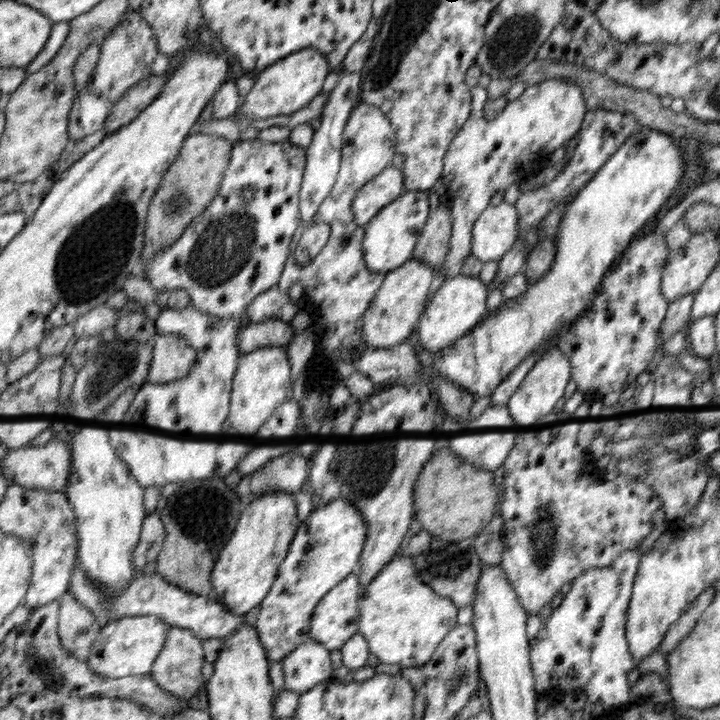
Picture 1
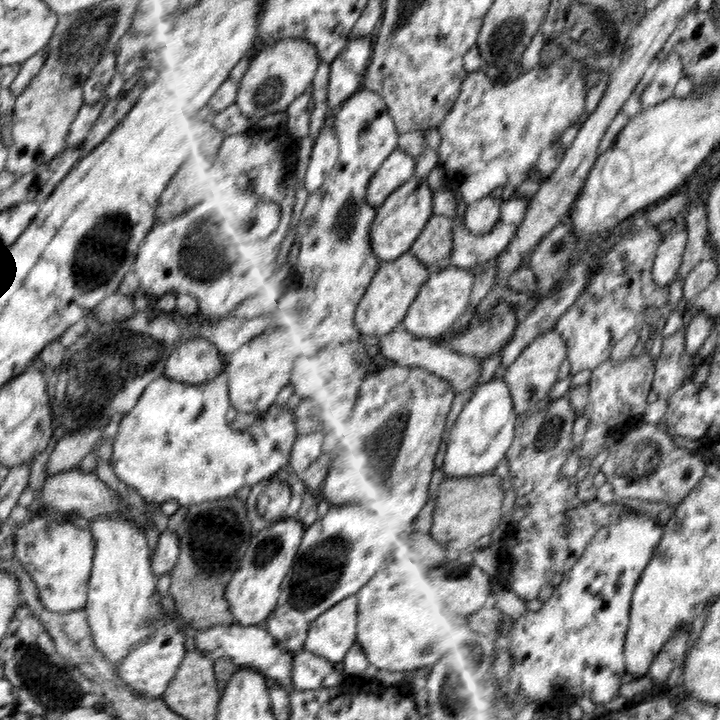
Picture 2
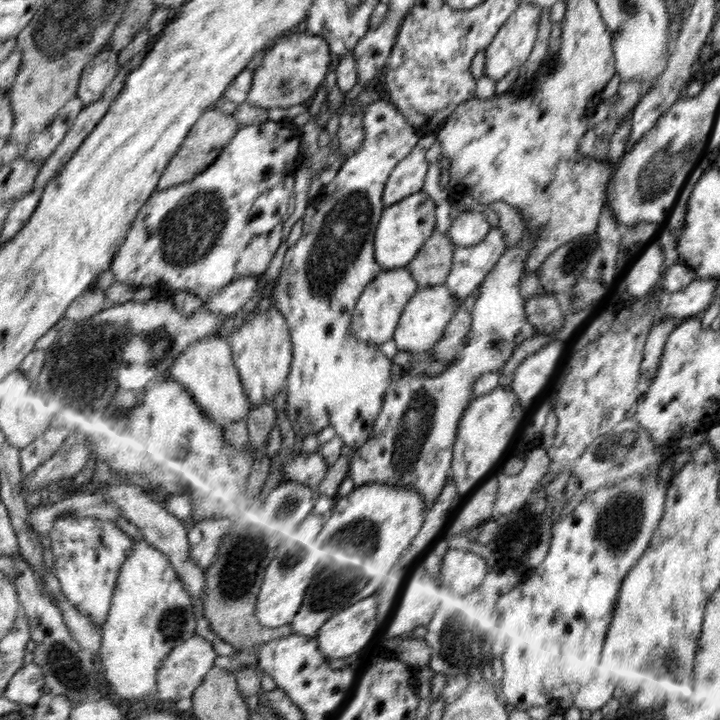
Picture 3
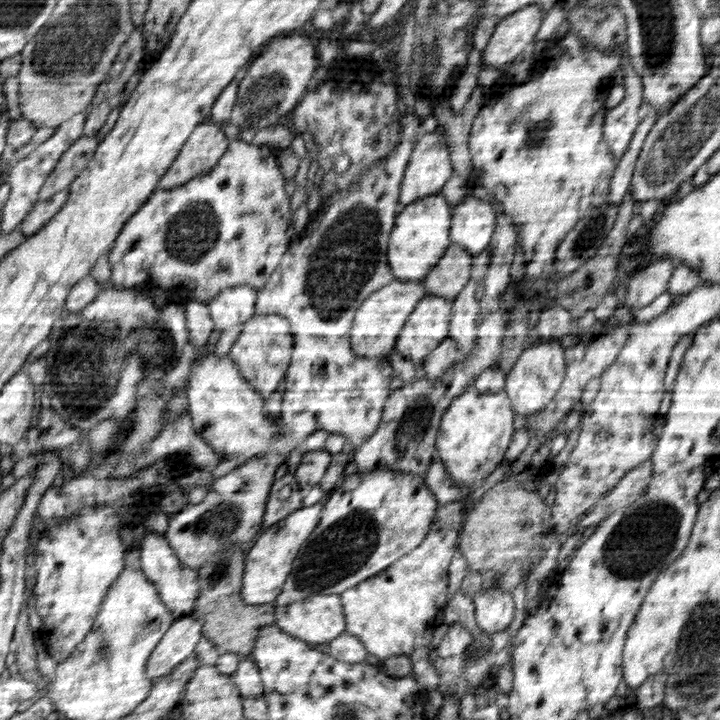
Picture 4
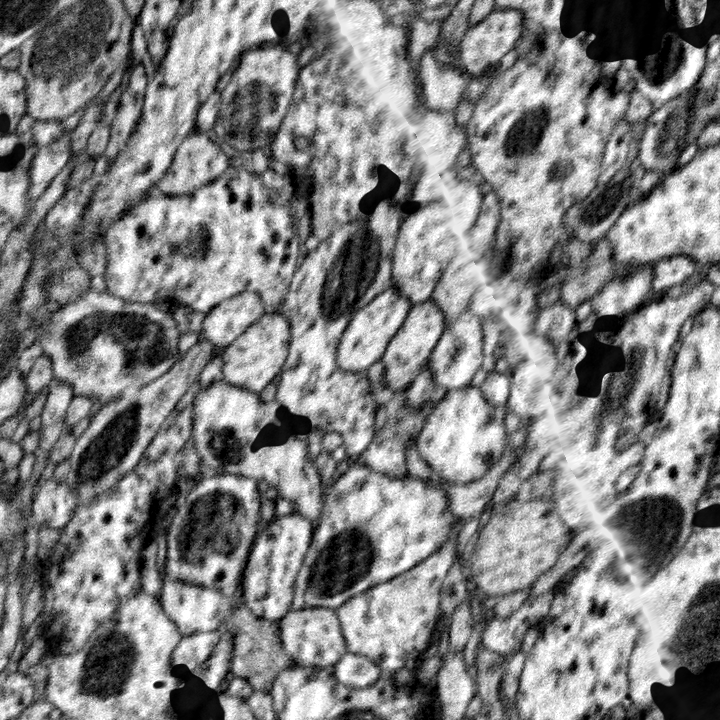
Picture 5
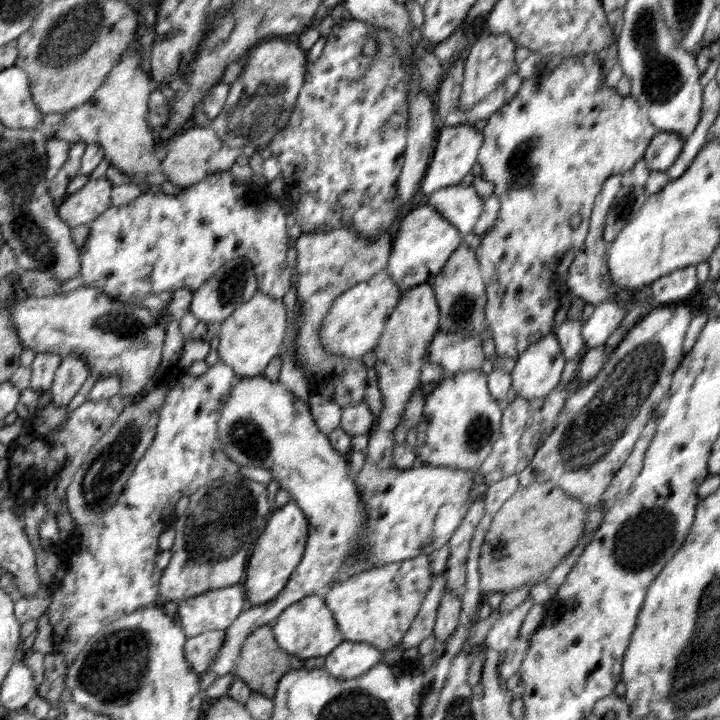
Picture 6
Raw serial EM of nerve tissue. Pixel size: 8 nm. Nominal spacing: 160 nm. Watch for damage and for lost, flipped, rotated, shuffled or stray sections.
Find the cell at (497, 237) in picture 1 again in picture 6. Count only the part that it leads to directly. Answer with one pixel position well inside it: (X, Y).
(461, 204)

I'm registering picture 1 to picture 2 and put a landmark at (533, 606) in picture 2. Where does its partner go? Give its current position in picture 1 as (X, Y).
(536, 604)

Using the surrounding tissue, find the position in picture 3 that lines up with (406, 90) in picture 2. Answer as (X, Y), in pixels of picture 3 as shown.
(414, 106)

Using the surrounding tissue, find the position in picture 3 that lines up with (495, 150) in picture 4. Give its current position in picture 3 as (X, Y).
(487, 162)

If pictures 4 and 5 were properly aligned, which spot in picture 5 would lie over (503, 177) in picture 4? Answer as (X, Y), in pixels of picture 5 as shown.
(495, 163)

